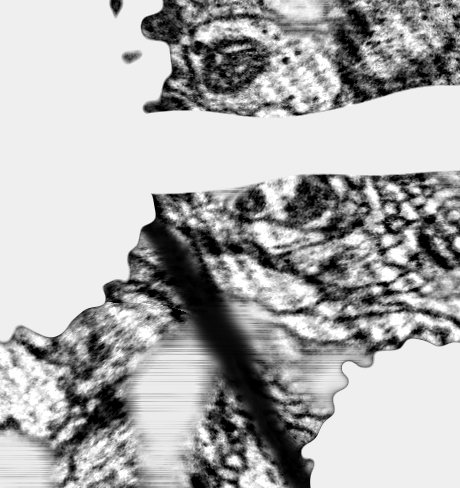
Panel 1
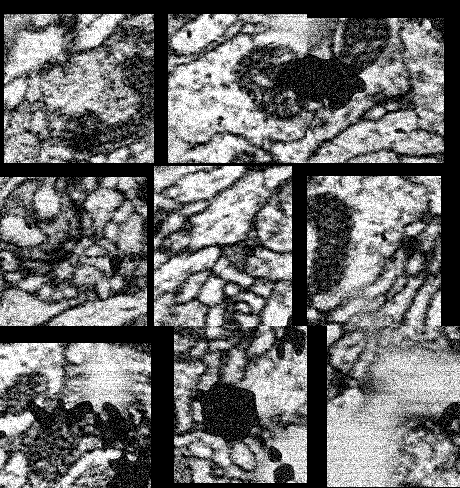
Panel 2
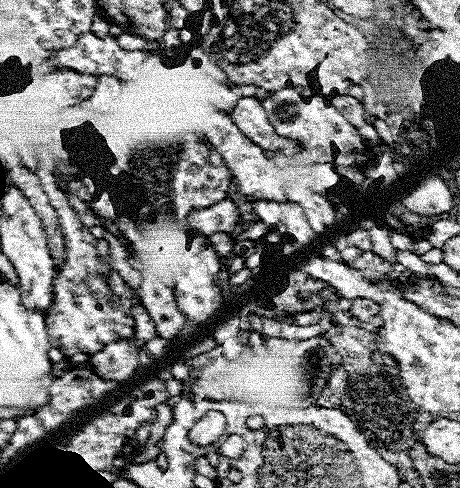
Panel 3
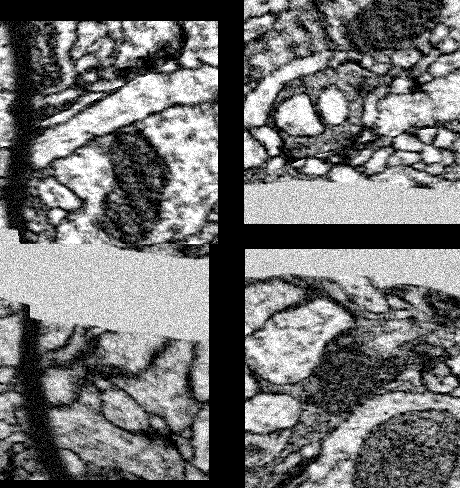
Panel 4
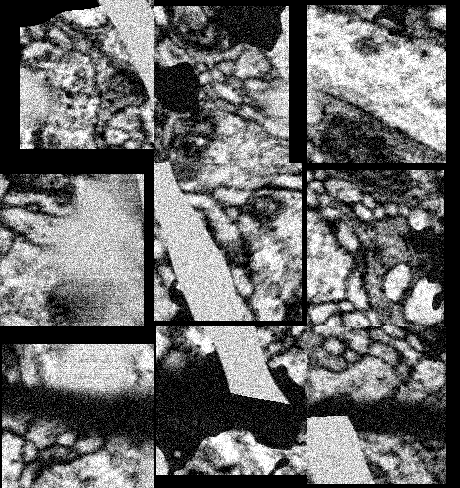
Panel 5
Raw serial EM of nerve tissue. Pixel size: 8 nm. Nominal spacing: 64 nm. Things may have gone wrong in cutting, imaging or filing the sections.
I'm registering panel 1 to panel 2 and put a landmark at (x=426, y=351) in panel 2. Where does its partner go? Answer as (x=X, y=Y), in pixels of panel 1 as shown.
(x=105, y=342)

